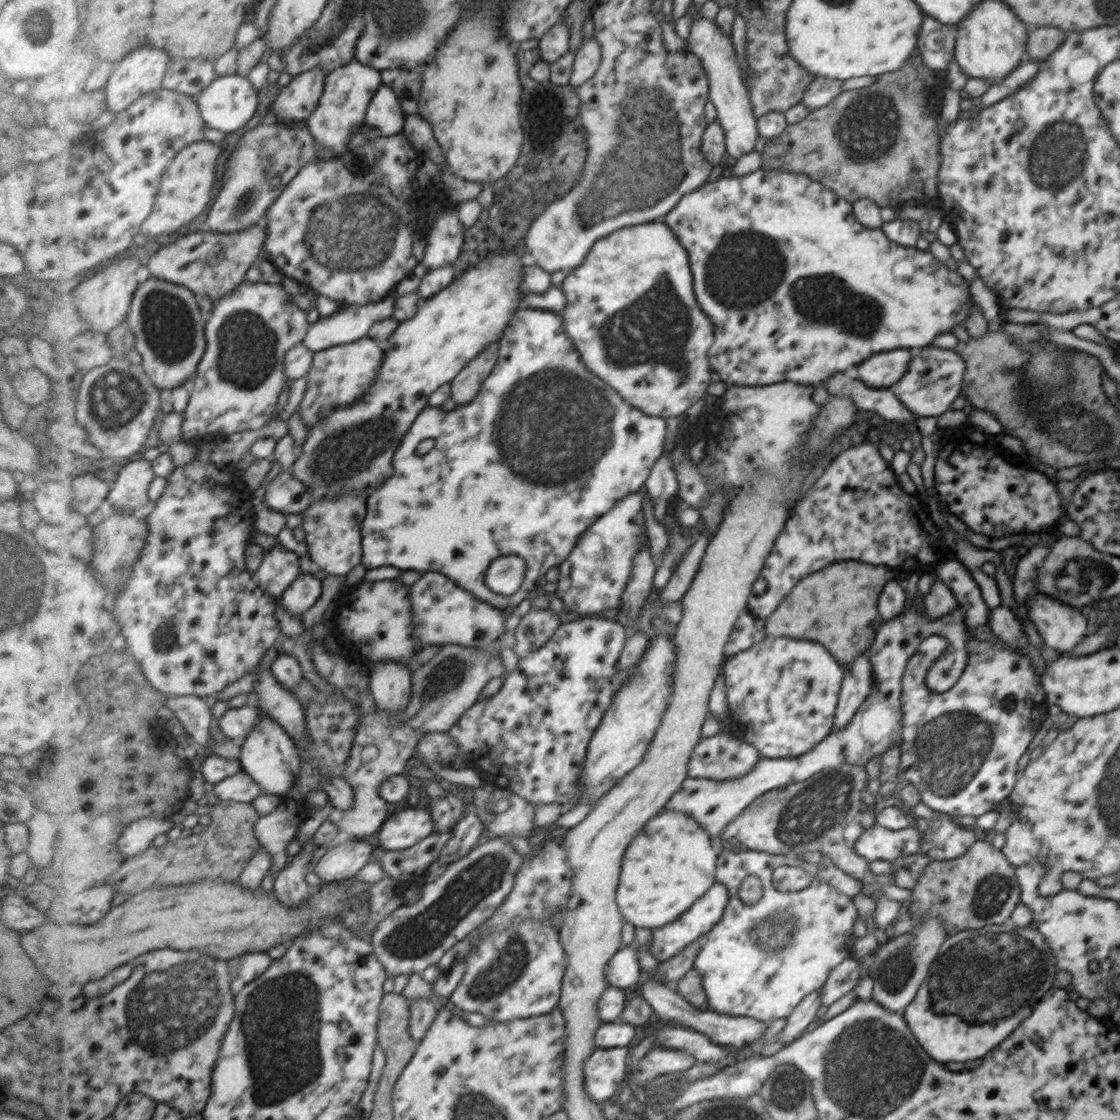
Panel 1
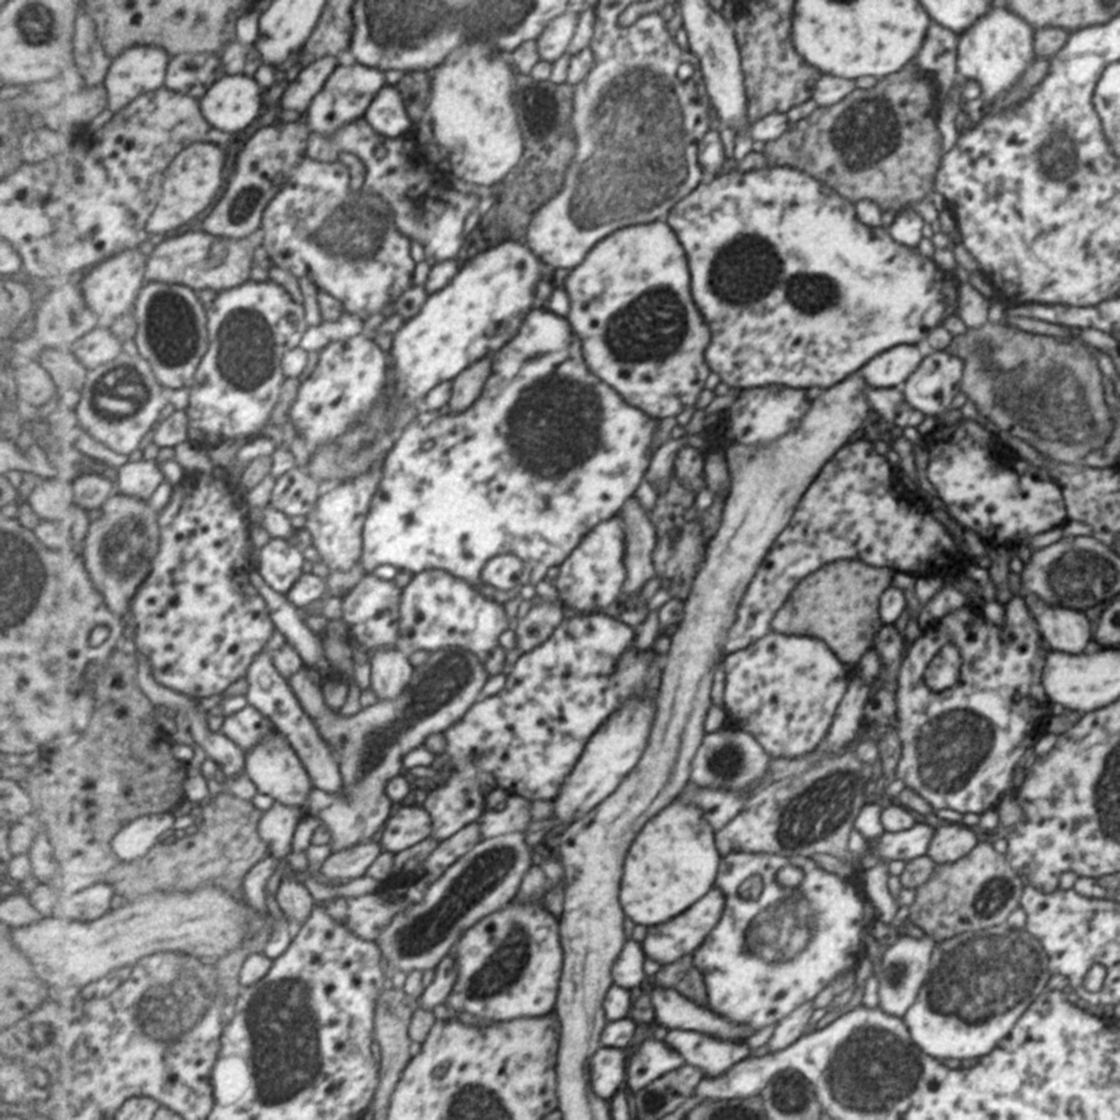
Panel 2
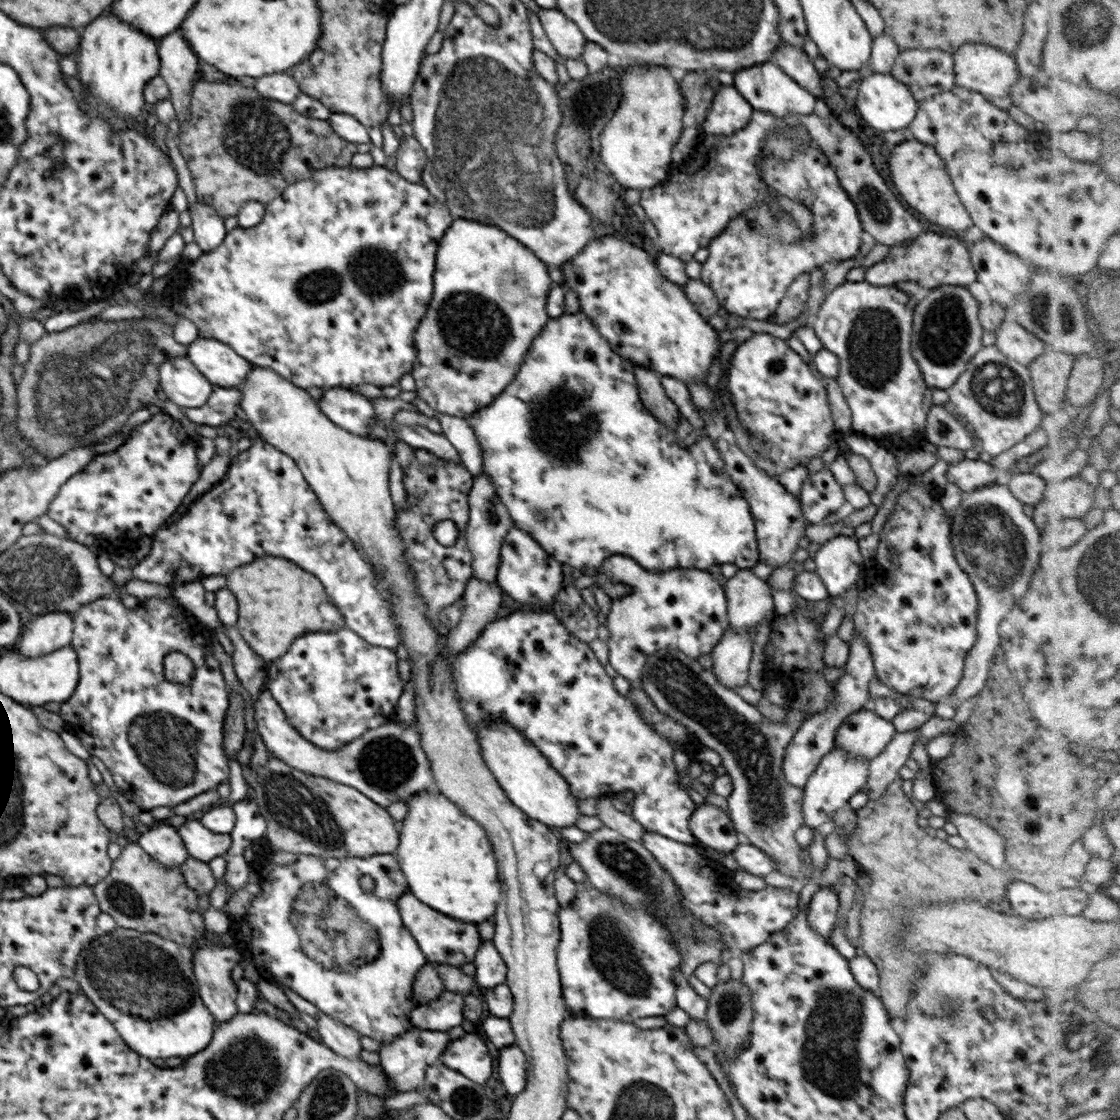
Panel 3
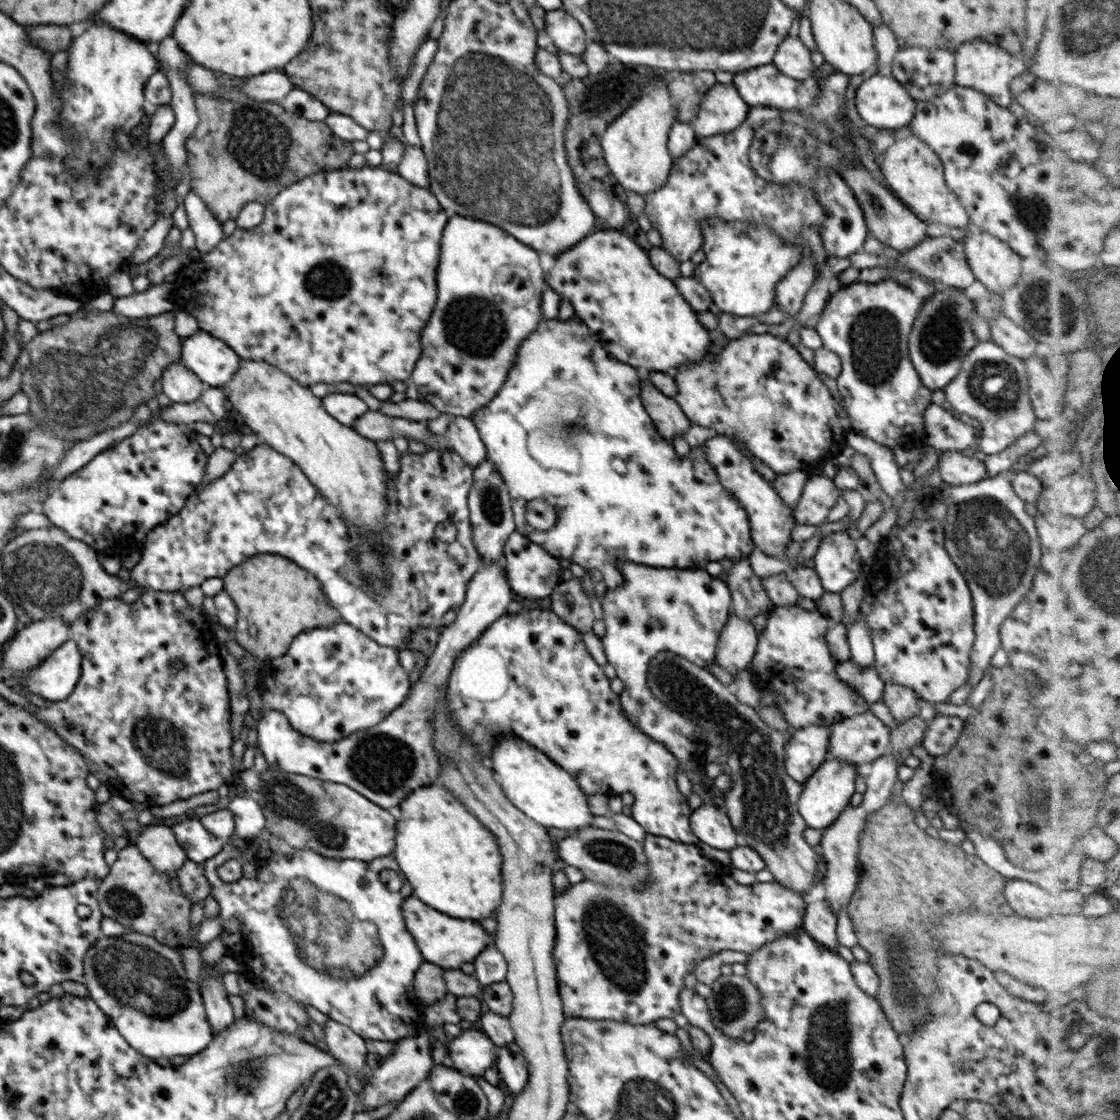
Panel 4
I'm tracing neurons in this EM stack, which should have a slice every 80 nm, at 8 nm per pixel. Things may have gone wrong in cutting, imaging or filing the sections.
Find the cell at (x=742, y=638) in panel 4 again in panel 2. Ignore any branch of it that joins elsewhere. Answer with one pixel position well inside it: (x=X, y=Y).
(x=390, y=672)

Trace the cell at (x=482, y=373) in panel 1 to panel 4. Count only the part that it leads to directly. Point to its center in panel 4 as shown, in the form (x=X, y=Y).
(x=666, y=413)

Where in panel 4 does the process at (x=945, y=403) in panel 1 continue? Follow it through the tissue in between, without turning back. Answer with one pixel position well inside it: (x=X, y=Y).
(x=180, y=385)

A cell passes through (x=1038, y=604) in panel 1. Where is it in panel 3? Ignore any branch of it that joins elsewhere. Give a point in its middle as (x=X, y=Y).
(x=48, y=633)

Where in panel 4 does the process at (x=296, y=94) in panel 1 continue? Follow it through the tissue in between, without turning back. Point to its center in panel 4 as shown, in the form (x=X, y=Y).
(x=793, y=58)

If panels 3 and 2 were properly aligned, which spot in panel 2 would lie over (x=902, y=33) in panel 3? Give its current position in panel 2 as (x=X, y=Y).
(x=217, y=33)

